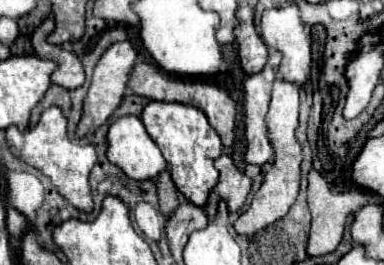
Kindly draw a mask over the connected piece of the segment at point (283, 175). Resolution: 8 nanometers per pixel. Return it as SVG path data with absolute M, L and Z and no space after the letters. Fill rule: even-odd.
M276 79L270 109L266 113L268 137L270 137L270 143L272 143L272 149L274 149L274 163L272 163L270 171L264 175L260 189L254 193L254 199L250 203L248 211L244 211L238 217L238 221L234 223L238 235L242 235L242 237L252 237L260 229L266 229L274 221L282 219L298 197L300 161L302 161L302 151L300 151L300 145L296 141L296 135L294 135L294 131L298 127L298 99L300 99L300 87L296 87L288 81Z

